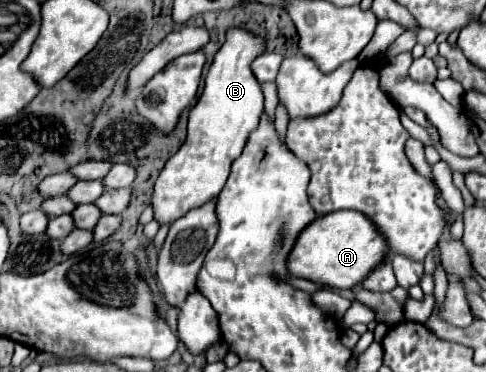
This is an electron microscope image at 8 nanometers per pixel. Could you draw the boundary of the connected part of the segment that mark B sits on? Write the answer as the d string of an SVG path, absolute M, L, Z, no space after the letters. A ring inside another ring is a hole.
M233 28L227 32L227 40L215 54L215 60L205 78L205 90L189 112L187 138L181 150L177 150L173 158L169 158L155 182L151 206L155 220L161 226L171 224L177 218L185 216L189 210L207 204L223 190L233 160L241 154L263 112L261 84L253 78L251 72L253 58L257 58L257 54L261 54L263 50L263 40L249 34L247 30Z

